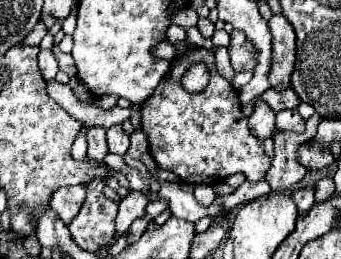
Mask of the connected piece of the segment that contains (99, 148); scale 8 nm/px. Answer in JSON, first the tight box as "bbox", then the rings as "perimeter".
{"bbox":[87,126,107,160],"perimeter":[[[91,126],[87,128],[87,146],[89,158],[103,160],[107,154],[107,140],[105,140],[105,128],[103,126]]]}

